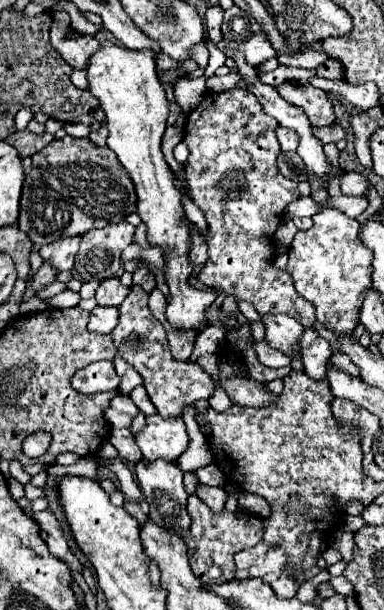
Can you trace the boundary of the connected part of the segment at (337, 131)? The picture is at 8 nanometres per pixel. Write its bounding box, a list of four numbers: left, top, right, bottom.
[314,123,346,143]

